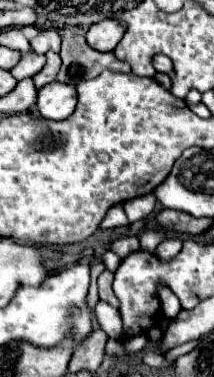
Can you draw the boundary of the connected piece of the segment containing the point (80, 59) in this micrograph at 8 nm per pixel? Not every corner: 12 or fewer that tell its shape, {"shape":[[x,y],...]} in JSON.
{"shape":[[82,35],[64,41],[60,83],[78,85],[104,69],[130,71],[114,53],[94,51]]}

